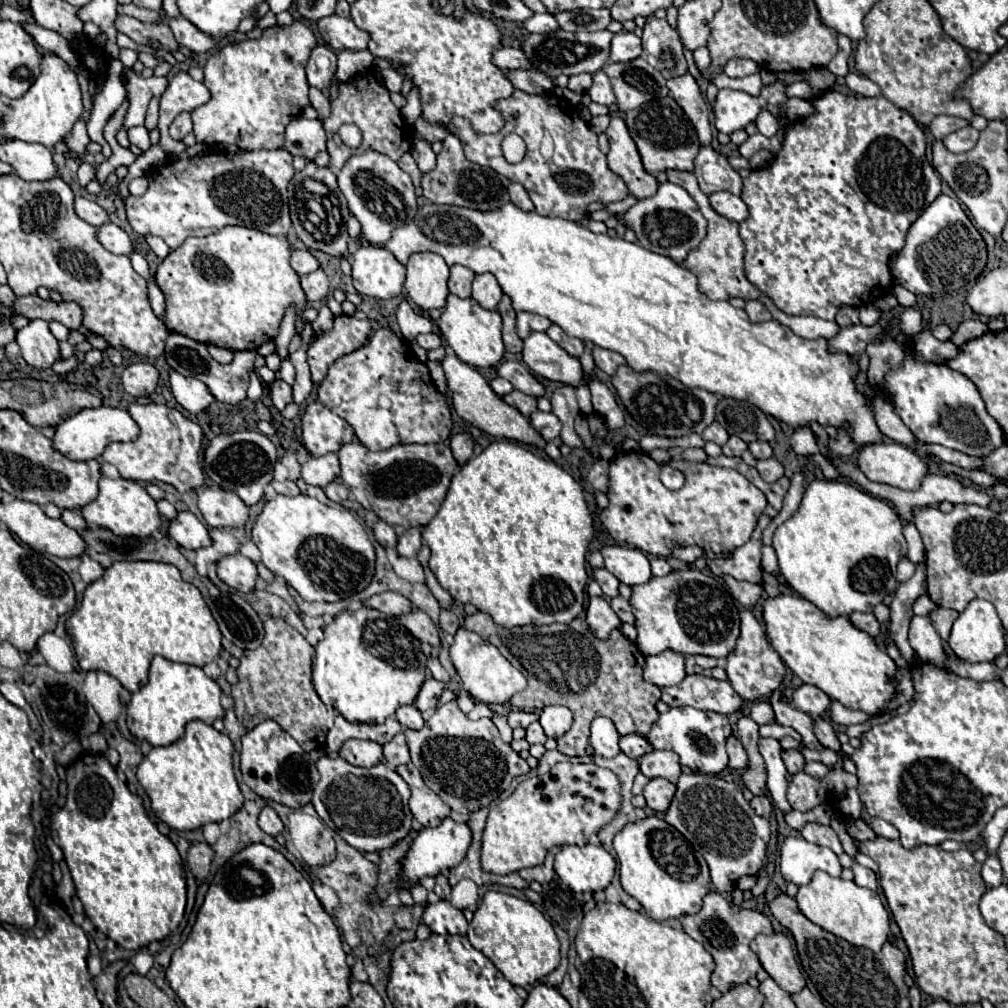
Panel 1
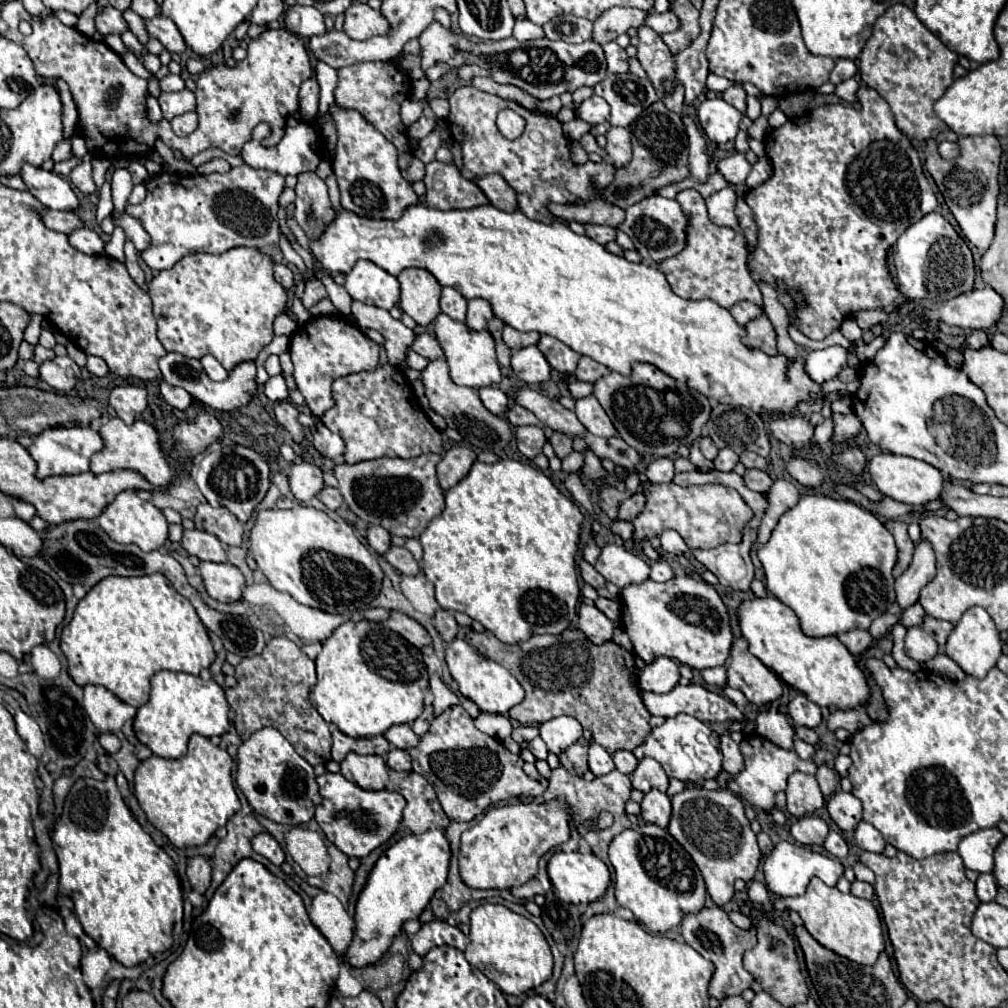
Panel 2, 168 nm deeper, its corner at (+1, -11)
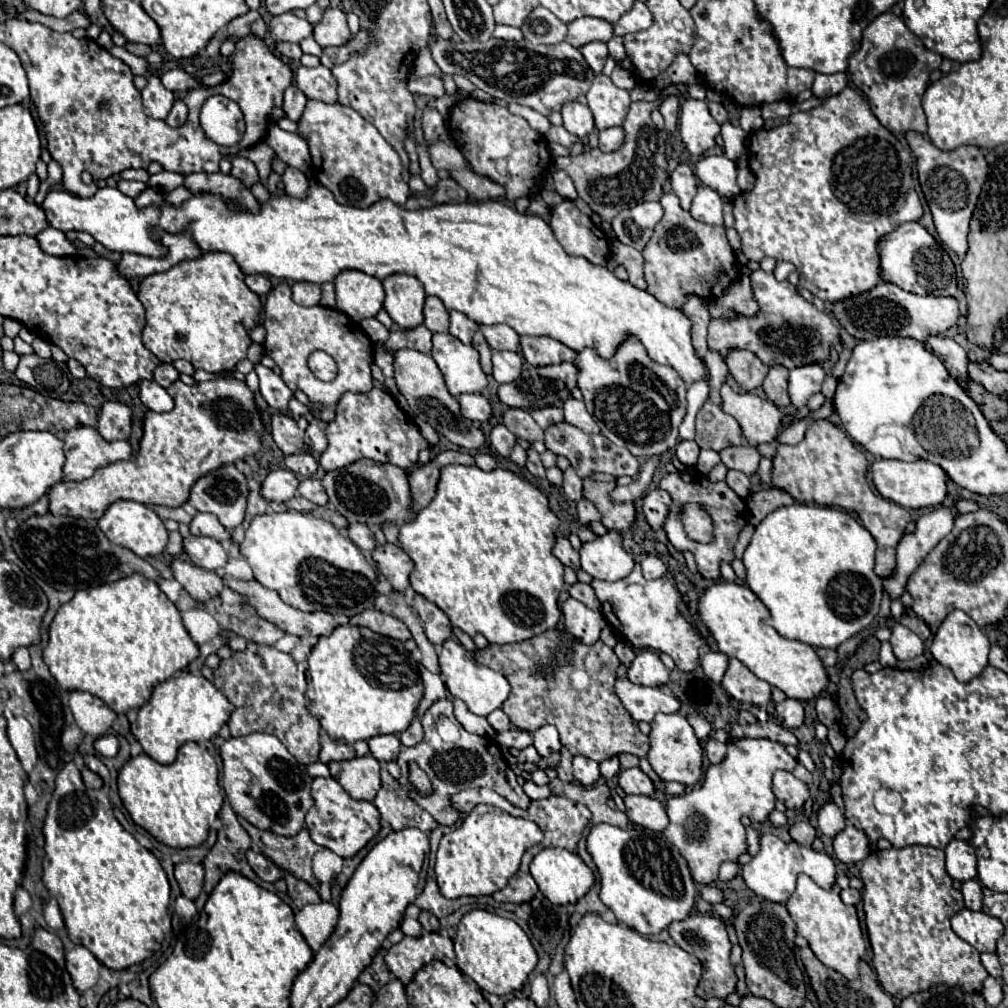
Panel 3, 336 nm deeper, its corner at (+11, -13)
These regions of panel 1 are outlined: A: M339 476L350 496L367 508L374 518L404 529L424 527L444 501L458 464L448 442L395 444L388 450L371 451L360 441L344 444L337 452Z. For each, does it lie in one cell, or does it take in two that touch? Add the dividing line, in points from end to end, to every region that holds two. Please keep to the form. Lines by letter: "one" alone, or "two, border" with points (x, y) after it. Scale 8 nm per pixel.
A: one

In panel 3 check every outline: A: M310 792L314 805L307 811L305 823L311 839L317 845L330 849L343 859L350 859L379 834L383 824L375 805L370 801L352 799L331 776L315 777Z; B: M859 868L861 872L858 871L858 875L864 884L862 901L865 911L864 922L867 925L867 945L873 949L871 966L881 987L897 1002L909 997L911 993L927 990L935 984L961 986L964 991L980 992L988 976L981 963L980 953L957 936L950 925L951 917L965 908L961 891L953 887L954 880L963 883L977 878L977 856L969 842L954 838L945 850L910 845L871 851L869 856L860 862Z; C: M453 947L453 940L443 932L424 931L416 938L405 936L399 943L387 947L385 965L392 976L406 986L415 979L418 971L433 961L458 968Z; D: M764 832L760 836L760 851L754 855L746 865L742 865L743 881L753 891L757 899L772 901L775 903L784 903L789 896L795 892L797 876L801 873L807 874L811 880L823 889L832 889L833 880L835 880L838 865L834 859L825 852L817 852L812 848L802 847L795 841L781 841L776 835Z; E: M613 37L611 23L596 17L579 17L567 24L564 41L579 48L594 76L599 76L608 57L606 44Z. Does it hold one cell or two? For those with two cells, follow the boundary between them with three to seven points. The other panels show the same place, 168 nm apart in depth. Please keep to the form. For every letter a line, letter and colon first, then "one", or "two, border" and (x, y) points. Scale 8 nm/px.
A: one
B: two, border (944, 850), (945, 870), (954, 879)
C: one
D: one
E: two, border (605, 44), (601, 40), (590, 40), (579, 48)

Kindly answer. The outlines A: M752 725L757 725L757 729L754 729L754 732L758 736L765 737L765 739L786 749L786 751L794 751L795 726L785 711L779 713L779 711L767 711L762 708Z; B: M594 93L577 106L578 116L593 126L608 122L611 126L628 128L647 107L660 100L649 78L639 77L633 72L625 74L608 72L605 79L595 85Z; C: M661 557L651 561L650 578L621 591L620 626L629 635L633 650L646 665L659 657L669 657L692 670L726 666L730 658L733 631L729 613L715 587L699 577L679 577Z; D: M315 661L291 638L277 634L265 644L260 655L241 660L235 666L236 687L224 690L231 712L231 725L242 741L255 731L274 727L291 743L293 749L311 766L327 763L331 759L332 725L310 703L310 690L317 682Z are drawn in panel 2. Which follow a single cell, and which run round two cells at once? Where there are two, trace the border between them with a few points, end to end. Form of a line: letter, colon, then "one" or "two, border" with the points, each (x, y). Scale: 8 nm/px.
A: one
B: two, border (595, 94), (598, 94), (609, 106), (608, 122)
C: two, border (676, 574), (661, 582), (649, 578)
D: one

